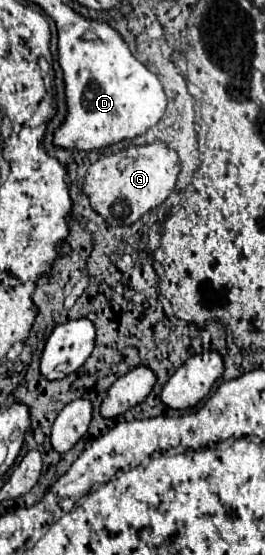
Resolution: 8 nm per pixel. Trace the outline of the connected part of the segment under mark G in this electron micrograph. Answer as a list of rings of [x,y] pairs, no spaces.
[[[164,141],[146,145],[132,145],[118,153],[104,153],[88,167],[84,179],[84,193],[92,207],[108,225],[132,225],[144,213],[158,207],[176,187],[180,173],[178,153],[168,149]]]

